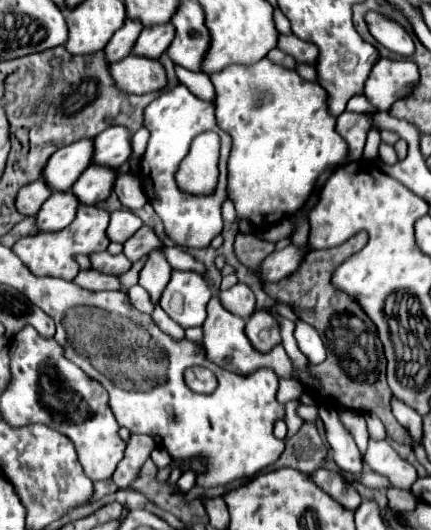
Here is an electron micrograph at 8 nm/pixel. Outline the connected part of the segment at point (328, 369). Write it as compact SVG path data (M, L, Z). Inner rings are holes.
M359 231L349 241L345 241L339 247L323 249L323 251L311 251L305 259L305 263L289 277L269 283L261 279L263 291L271 297L271 291L275 293L275 301L289 305L301 321L309 323L317 329L321 335L325 347L327 347L327 361L319 367L311 365L311 371L319 375L321 381L321 399L331 399L333 403L345 405L353 411L371 411L375 413L387 427L387 437L413 445L407 431L397 423L397 419L391 413L391 397L387 379L385 379L385 353L381 347L381 339L377 335L375 323L361 311L361 305L347 295L345 291L337 291L331 283L331 275L345 259L349 259L353 253L361 251L367 243L367 233Z

